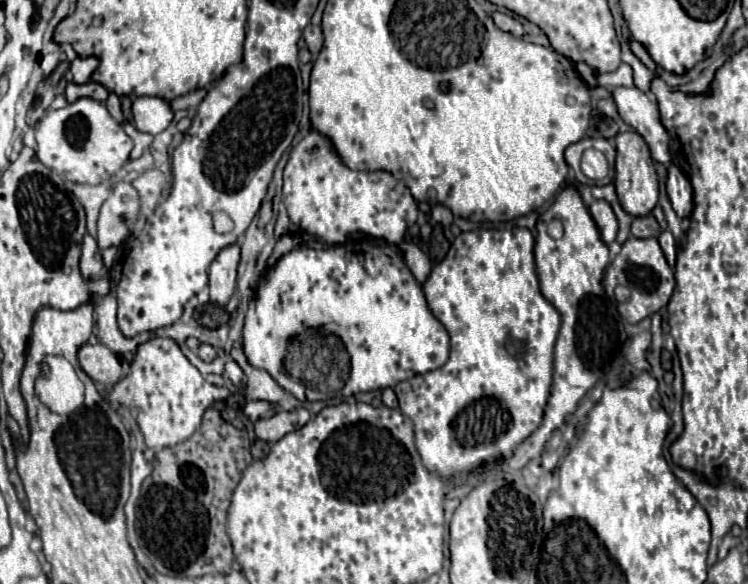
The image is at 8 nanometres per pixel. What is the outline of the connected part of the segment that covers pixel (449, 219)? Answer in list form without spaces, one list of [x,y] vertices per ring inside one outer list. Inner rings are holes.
[[[435,205],[435,207],[431,209],[431,217],[433,217],[435,221],[439,221],[439,223],[447,223],[447,225],[453,223],[453,213],[451,213],[447,207],[443,207],[443,205]]]

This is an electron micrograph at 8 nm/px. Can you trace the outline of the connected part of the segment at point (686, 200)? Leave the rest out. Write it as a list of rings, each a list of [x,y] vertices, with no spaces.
[[[667,167],[667,195],[671,199],[671,205],[679,217],[687,217],[693,207],[693,189],[689,179],[675,167]]]

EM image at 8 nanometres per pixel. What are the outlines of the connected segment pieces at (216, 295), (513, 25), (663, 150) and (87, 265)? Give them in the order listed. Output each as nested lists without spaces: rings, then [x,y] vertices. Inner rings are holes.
[[[233,243],[225,247],[209,269],[209,289],[211,289],[211,301],[219,305],[227,305],[229,297],[235,289],[235,277],[237,277],[237,265],[239,265],[239,245]]]
[[[495,11],[495,13],[493,13],[493,21],[497,23],[497,27],[499,27],[501,31],[507,31],[507,33],[511,33],[511,35],[515,35],[515,37],[523,37],[523,27],[521,27],[521,23],[519,23],[513,15]]]
[[[615,87],[613,99],[617,103],[621,119],[629,127],[633,127],[649,145],[651,157],[667,167],[671,163],[669,133],[661,125],[657,103],[649,101],[649,97],[637,87]]]
[[[85,235],[81,247],[83,247],[81,261],[79,261],[81,275],[83,275],[85,279],[101,277],[101,275],[105,273],[105,269],[103,269],[103,261],[101,261],[101,253],[99,253],[97,241],[95,241],[91,235]]]

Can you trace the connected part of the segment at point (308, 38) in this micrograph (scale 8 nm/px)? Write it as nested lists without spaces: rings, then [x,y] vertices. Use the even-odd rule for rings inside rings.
[[[307,25],[305,31],[303,31],[303,39],[305,39],[307,49],[311,51],[311,55],[317,57],[317,53],[319,53],[321,47],[323,47],[323,33],[321,33],[321,27],[317,27],[317,25]]]

